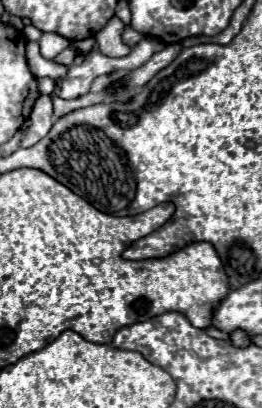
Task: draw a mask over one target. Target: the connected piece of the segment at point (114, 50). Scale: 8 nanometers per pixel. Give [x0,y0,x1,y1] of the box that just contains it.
[95,16,131,56]

